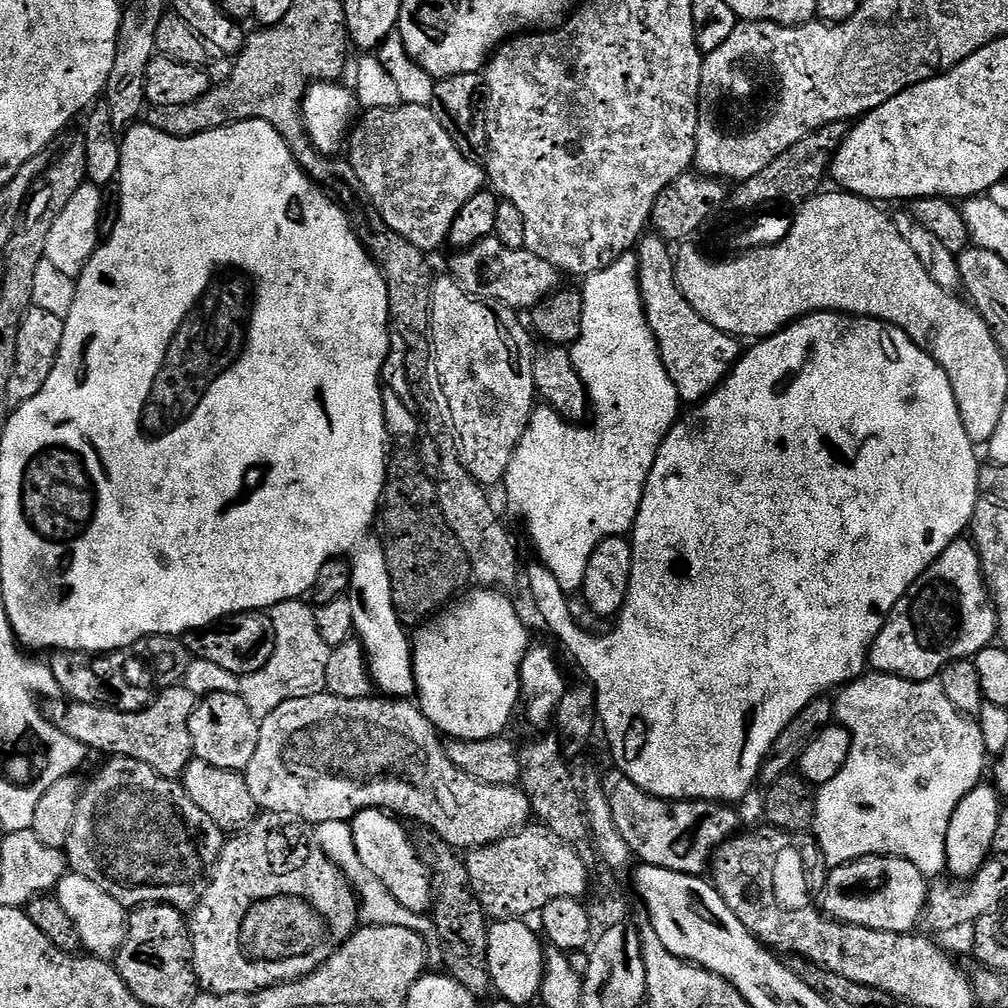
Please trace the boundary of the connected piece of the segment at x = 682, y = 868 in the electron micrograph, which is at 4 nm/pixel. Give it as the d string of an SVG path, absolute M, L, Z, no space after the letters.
M619 770L611 771L602 776L606 802L610 804L612 821L618 826L618 834L622 834L622 842L630 846L640 864L703 877L716 851L741 831L735 807L714 800L663 800L634 786Z

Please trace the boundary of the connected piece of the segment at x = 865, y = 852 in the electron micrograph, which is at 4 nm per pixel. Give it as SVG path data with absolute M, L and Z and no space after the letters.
M873 671L865 674L839 689L834 700L834 716L839 723L852 736L852 749L850 758L846 760L846 766L838 770L838 778L830 778L828 784L819 785L816 797L816 819L814 821L814 844L820 847L824 860L829 869L841 868L844 864L853 864L864 856L900 856L904 860L914 862L918 870L929 878L936 878L947 869L946 862L946 834L950 830L950 820L954 810L966 798L968 792L974 790L986 776L986 765L989 763L990 755L983 744L982 730L975 719L969 718L960 712L950 698L942 690L942 686L936 680L903 680L897 676L886 676L882 672Z

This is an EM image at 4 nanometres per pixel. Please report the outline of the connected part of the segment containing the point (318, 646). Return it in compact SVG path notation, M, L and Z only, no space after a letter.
M303 599L287 600L270 609L270 615L274 626L274 652L270 654L270 662L266 662L266 666L262 666L262 670L240 677L238 693L246 702L246 706L250 706L250 714L254 714L259 721L274 714L274 710L278 710L278 706L282 706L282 702L290 702L294 698L310 698L325 691L326 662L330 662L332 653L332 649L326 646L326 642L322 642L322 634L318 634L316 610L311 603L305 602Z

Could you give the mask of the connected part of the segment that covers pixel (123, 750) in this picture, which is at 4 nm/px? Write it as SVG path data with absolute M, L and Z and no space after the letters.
M182 686L165 687L160 697L153 699L141 712L119 712L109 708L100 708L96 704L69 703L68 709L64 712L64 717L58 720L58 725L62 731L84 744L85 748L96 752L108 752L112 756L125 756L131 760L142 762L150 766L158 774L180 778L184 775L184 770L188 763L194 758L192 751L192 739L190 738L190 714L194 714L198 703L198 697L190 694Z

